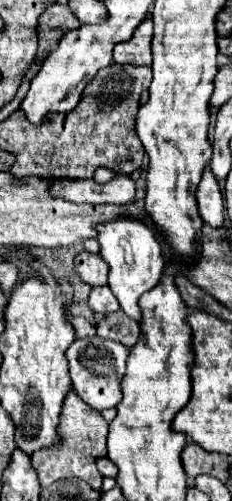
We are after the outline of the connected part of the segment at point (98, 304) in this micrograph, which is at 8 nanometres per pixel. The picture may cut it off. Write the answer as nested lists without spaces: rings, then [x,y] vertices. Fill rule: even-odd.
[[[102,286],[102,288],[94,288],[90,292],[90,308],[100,314],[100,316],[106,316],[106,314],[112,314],[116,310],[120,310],[120,304],[118,300],[114,298],[112,290],[108,286]]]

